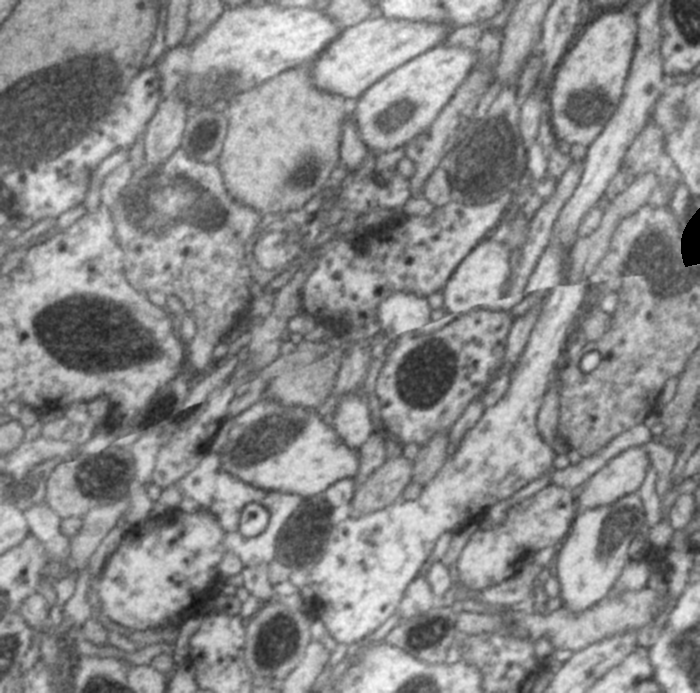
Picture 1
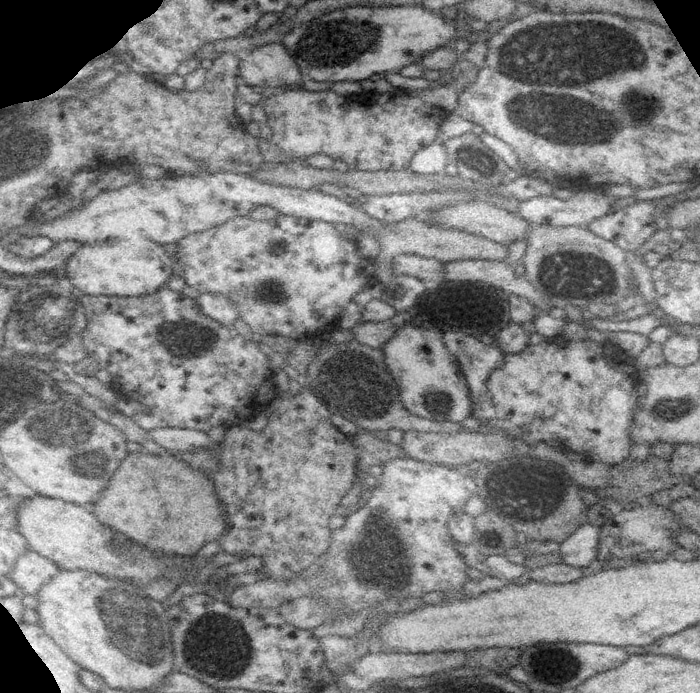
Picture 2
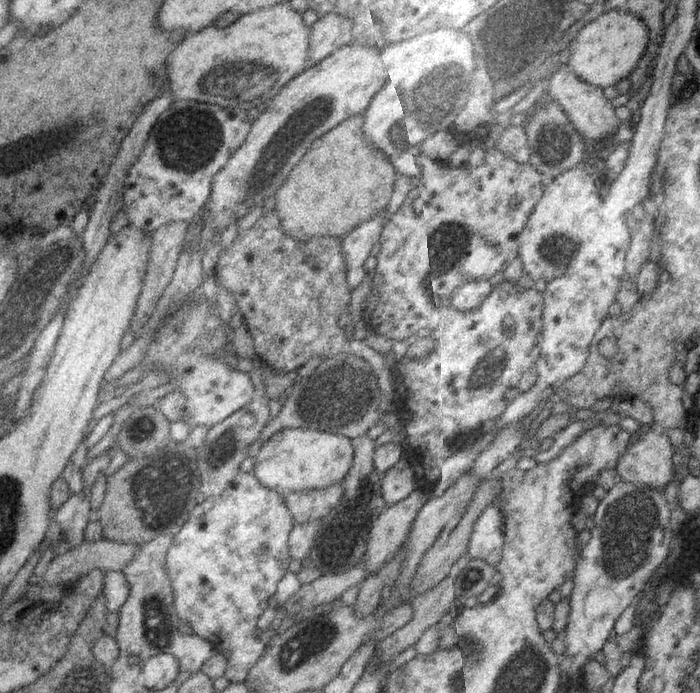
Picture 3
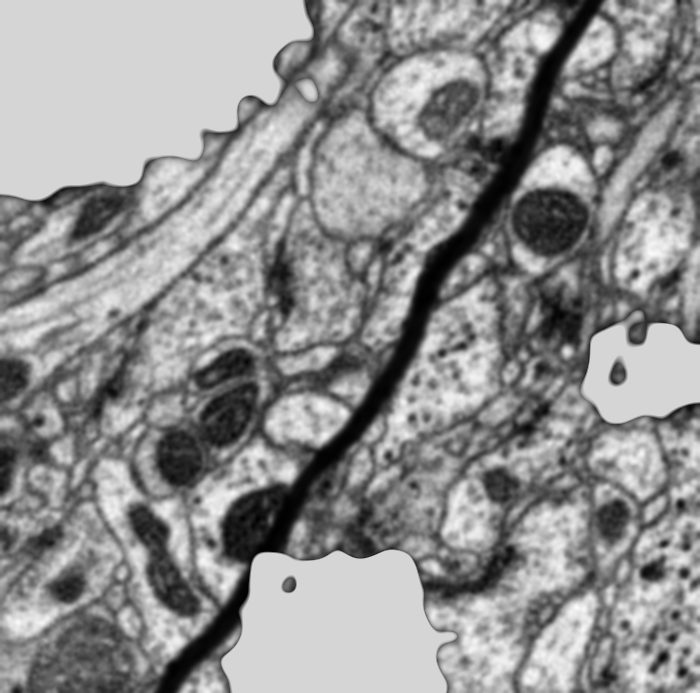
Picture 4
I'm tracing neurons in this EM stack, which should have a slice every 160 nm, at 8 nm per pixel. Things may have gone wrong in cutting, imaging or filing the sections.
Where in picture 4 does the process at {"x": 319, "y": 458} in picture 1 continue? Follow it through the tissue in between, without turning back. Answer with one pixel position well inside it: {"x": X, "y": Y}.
{"x": 309, "y": 419}

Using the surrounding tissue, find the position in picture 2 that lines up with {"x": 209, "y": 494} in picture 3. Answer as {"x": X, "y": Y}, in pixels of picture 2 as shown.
{"x": 509, "y": 442}

